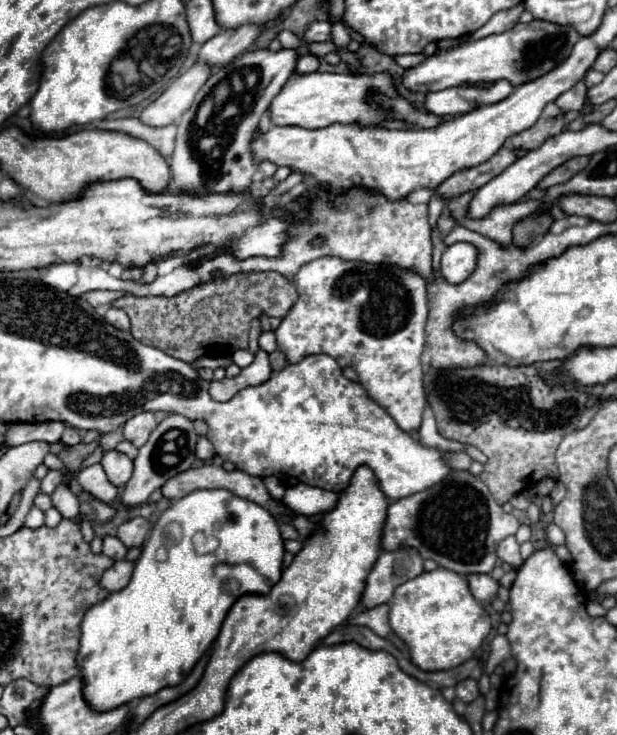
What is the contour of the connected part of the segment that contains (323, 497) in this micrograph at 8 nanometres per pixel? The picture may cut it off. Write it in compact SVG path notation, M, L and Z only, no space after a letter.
M297 484L285 490L283 502L297 514L303 516L315 516L329 512L337 504L337 494L331 490L321 490L317 486Z

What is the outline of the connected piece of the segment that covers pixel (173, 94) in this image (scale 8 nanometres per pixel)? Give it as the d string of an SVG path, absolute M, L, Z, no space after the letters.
M195 64L187 72L183 72L177 80L173 80L167 90L151 102L139 116L147 126L169 126L175 124L181 114L193 104L195 94L207 82L211 68L205 64Z

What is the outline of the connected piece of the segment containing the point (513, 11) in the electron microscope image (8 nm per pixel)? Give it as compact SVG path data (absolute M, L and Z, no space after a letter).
M519 4L515 8L501 10L497 14L493 14L487 24L483 24L479 30L475 30L475 32L469 34L469 40L479 40L479 38L485 38L489 34L499 34L499 32L505 32L505 30L511 30L519 22L521 12L523 12L523 6Z

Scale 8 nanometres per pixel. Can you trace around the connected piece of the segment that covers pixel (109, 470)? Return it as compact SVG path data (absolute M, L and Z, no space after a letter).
M117 450L105 452L103 458L101 458L101 466L103 466L109 482L115 484L115 486L127 484L127 480L133 474L133 460L127 458L125 454L117 452Z

